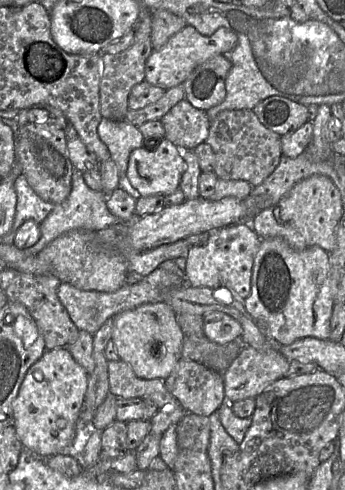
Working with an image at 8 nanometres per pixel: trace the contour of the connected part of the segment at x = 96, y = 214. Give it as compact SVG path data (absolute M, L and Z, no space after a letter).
M74 169L69 196L63 202L55 204L52 211L40 224L40 238L33 246L25 249L27 254L36 255L55 238L71 230L98 231L117 223L123 223L108 209L106 205L107 195L91 190L85 183L82 174Z

